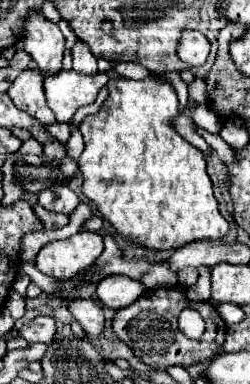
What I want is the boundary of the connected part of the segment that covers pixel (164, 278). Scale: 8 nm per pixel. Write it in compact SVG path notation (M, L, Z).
M155 265L151 271L147 271L145 275L141 275L139 279L147 289L157 289L157 287L173 287L177 285L177 275L173 275L173 271L169 271L163 265Z

